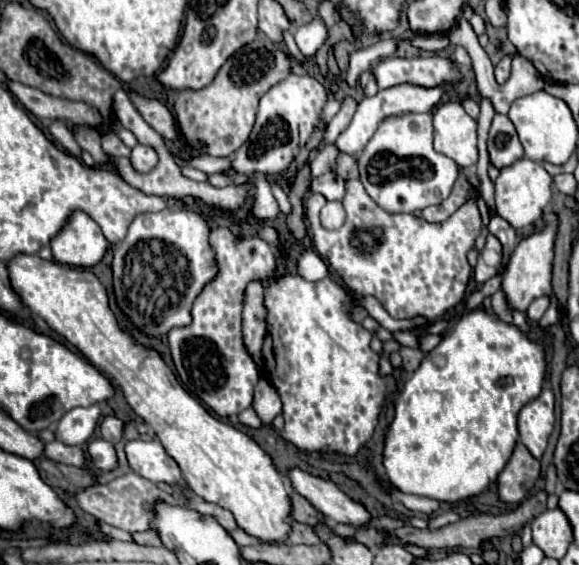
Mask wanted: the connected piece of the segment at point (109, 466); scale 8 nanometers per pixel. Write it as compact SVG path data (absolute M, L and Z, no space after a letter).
M105 439L89 441L87 457L89 457L89 463L101 473L109 473L109 471L117 469L117 451L115 451L113 443L109 443Z

